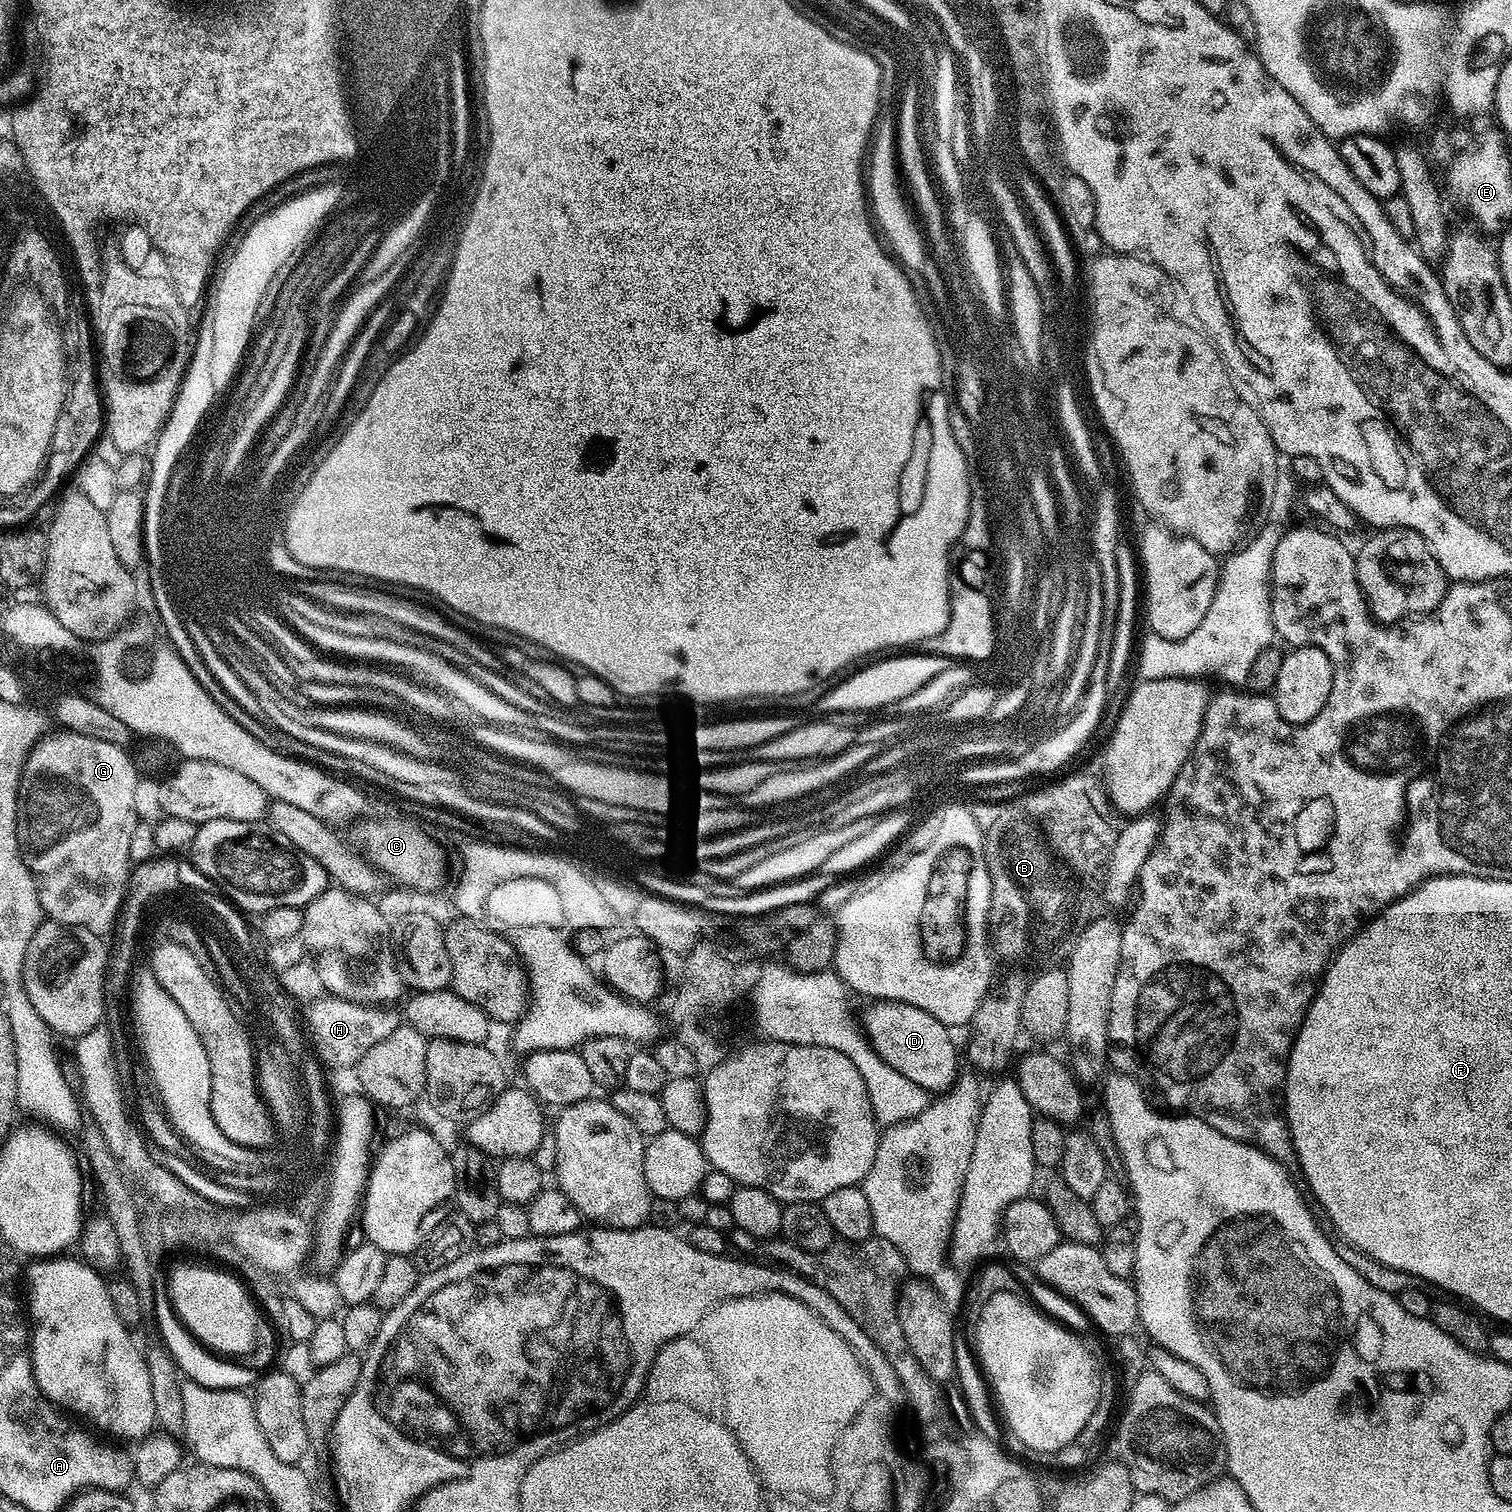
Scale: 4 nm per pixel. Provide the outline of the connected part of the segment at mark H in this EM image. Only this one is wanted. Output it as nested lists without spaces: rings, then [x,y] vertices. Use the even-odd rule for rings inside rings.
[[[327,994],[321,1000],[315,1000],[312,1004],[307,1005],[306,1012],[308,1012],[308,1028],[306,1024],[306,1032],[309,1037],[312,1035],[312,1044],[316,1047],[317,1052],[315,1052],[315,1055],[329,1069],[331,1069],[330,1067],[355,1069],[356,1063],[364,1057],[366,1050],[370,1050],[373,1046],[378,1046],[378,1042],[382,1042],[382,1038],[394,1034],[394,1030],[401,1027],[402,1024],[401,1017],[397,1013],[396,1017],[392,1010],[383,1010],[378,1006],[354,1004],[349,1000],[343,1000],[337,996]]]

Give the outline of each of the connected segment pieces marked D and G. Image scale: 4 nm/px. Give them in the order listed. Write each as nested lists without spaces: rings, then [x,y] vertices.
[[[878,1000],[869,1003],[864,1012],[866,1039],[872,1048],[902,1078],[910,1078],[929,1093],[943,1094],[956,1082],[956,1044],[952,1041],[949,1025],[938,1022],[934,1014],[918,1010],[918,1006],[903,1004],[901,1000]]]
[[[52,730],[45,731],[44,735],[40,737],[35,746],[30,750],[30,754],[26,758],[26,762],[22,766],[22,774],[20,775],[20,785],[18,786],[18,802],[16,803],[16,833],[18,834],[18,846],[20,847],[20,853],[22,858],[26,862],[26,866],[32,872],[32,875],[36,877],[36,889],[38,890],[38,898],[40,899],[41,913],[49,920],[57,920],[59,924],[72,924],[76,928],[85,928],[90,930],[95,936],[104,938],[107,937],[107,932],[111,933],[113,929],[117,927],[117,917],[120,915],[121,904],[124,900],[125,892],[128,888],[128,879],[130,873],[130,843],[128,843],[129,837],[132,835],[132,825],[138,818],[138,812],[136,812],[136,772],[138,776],[138,764],[131,760],[127,756],[125,749],[119,744],[114,742],[101,742],[98,738],[86,738],[86,734],[74,734],[67,730],[59,730],[60,732],[52,732]]]

